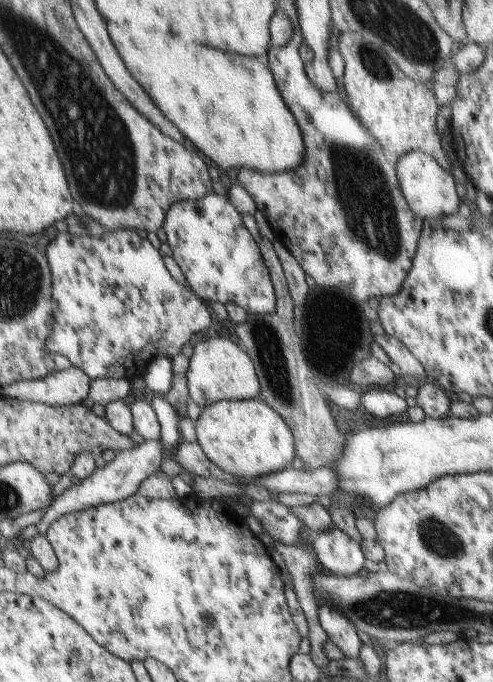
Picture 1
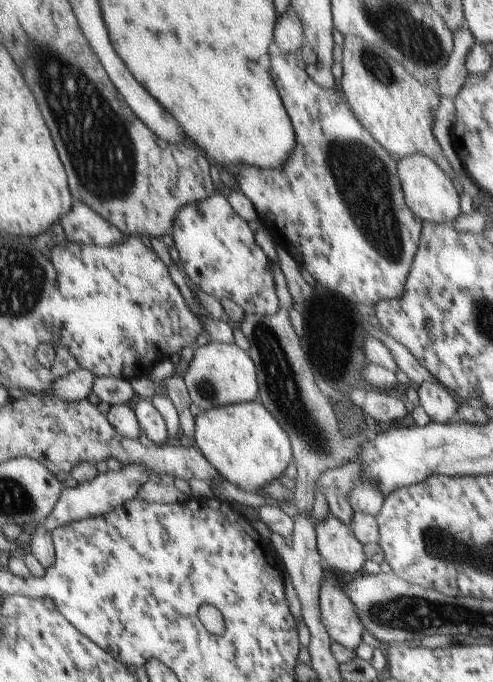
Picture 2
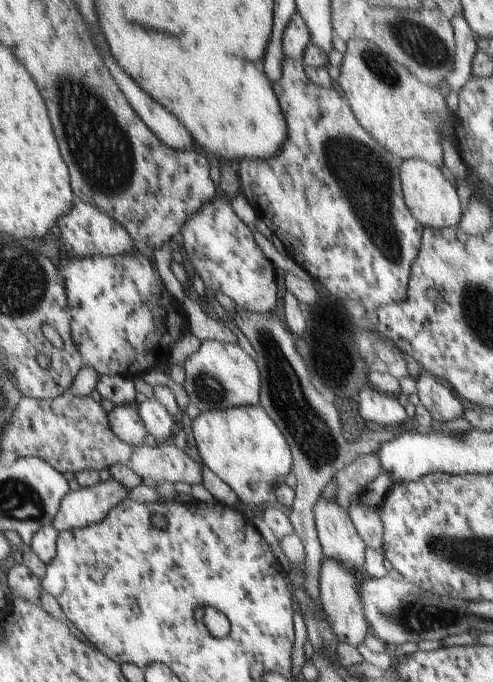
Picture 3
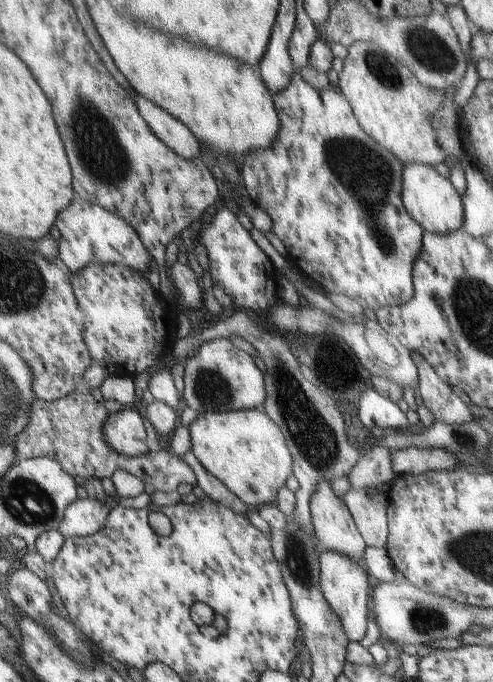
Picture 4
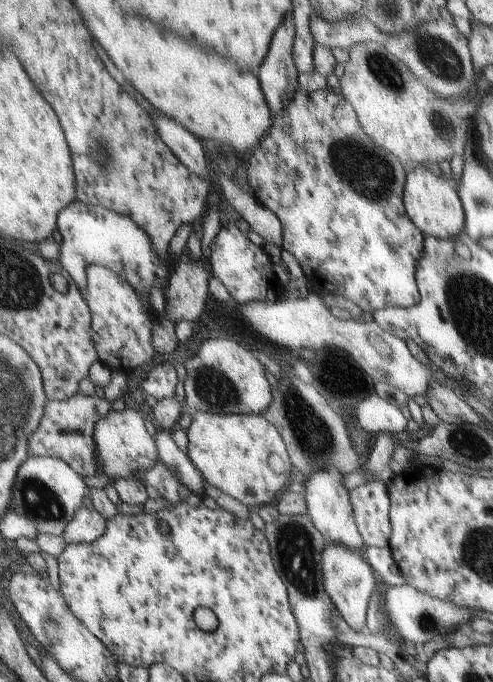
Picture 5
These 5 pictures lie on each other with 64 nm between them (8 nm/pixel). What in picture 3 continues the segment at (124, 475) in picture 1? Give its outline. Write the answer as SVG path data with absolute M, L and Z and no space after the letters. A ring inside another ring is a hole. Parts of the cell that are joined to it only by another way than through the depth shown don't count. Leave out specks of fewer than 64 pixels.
M111 478L92 488L82 487L68 494L60 506L60 516L54 518L53 526L61 532L66 530L88 530L88 526L100 524L126 499L130 499L131 490L122 482Z

